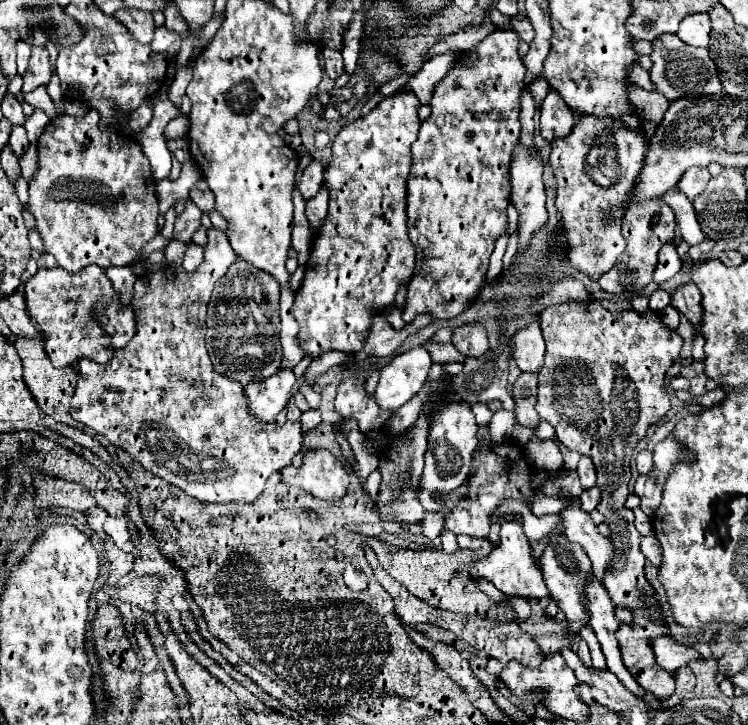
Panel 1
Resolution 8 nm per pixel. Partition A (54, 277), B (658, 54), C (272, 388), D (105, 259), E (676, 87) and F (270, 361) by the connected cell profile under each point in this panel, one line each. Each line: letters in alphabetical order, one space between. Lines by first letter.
A
B E
C
D
F

